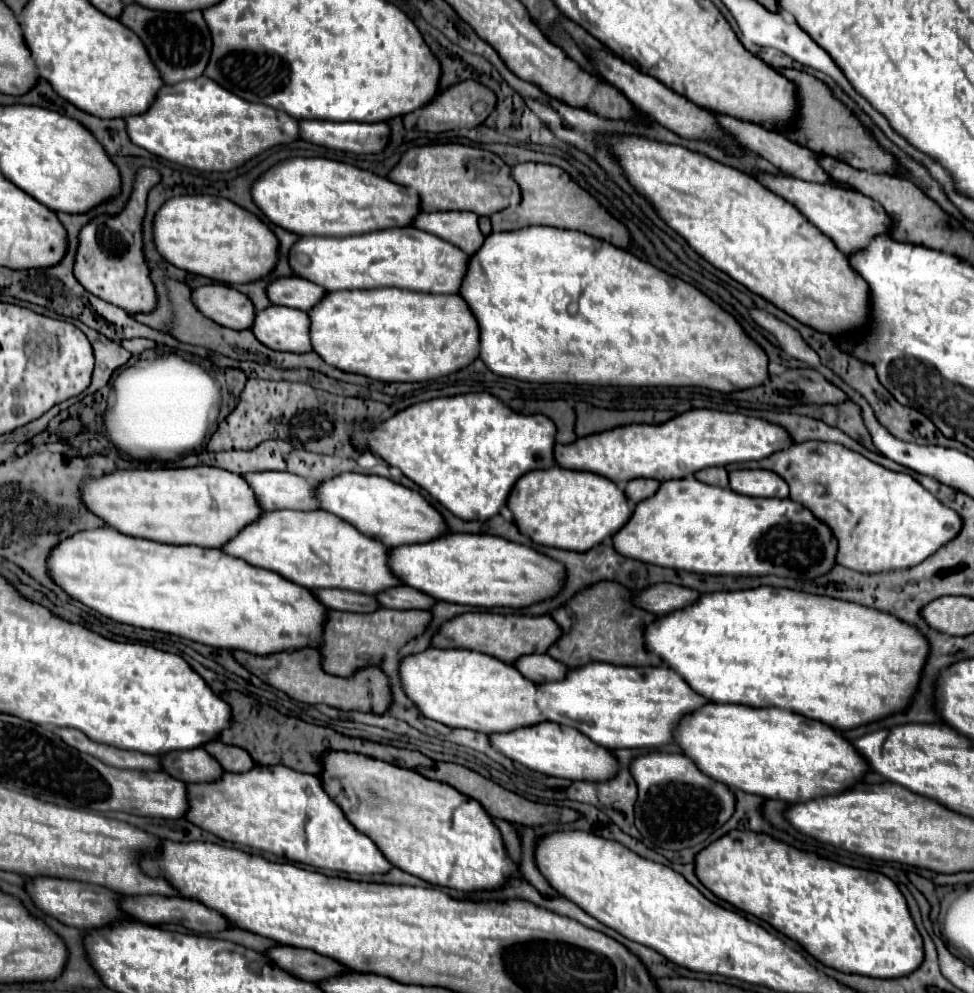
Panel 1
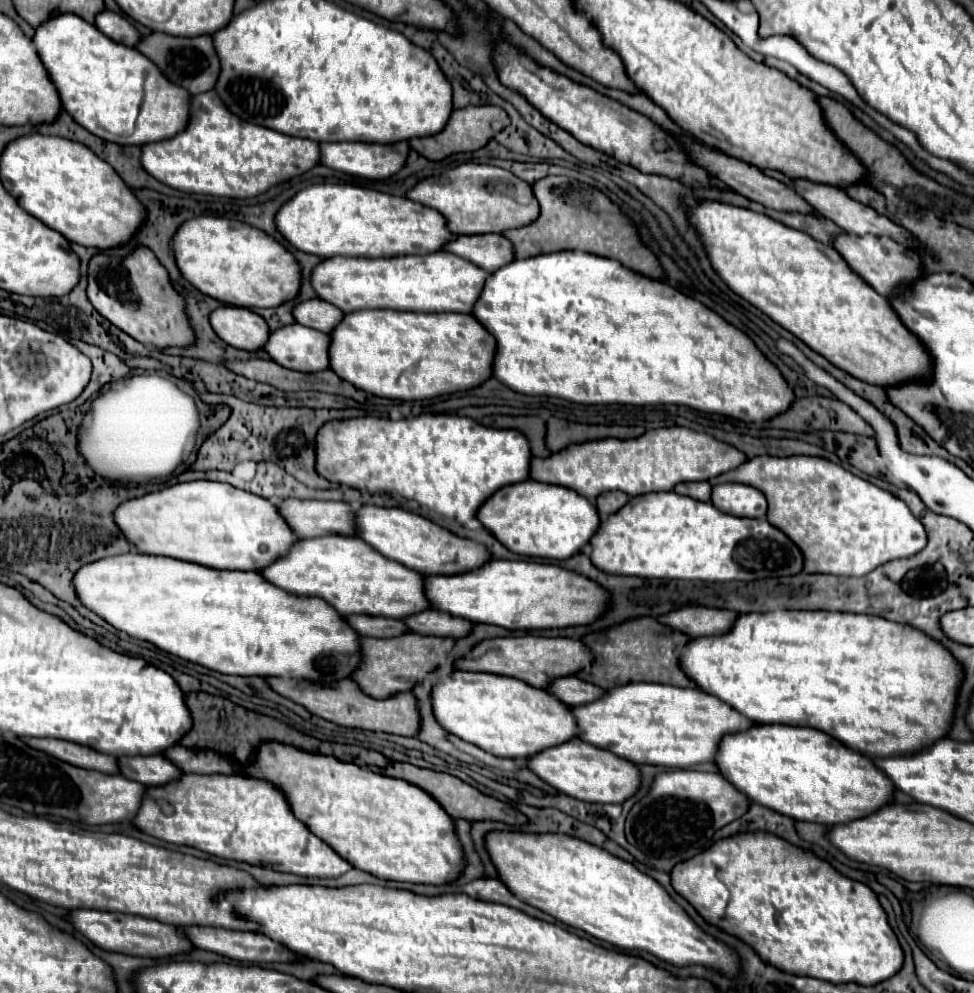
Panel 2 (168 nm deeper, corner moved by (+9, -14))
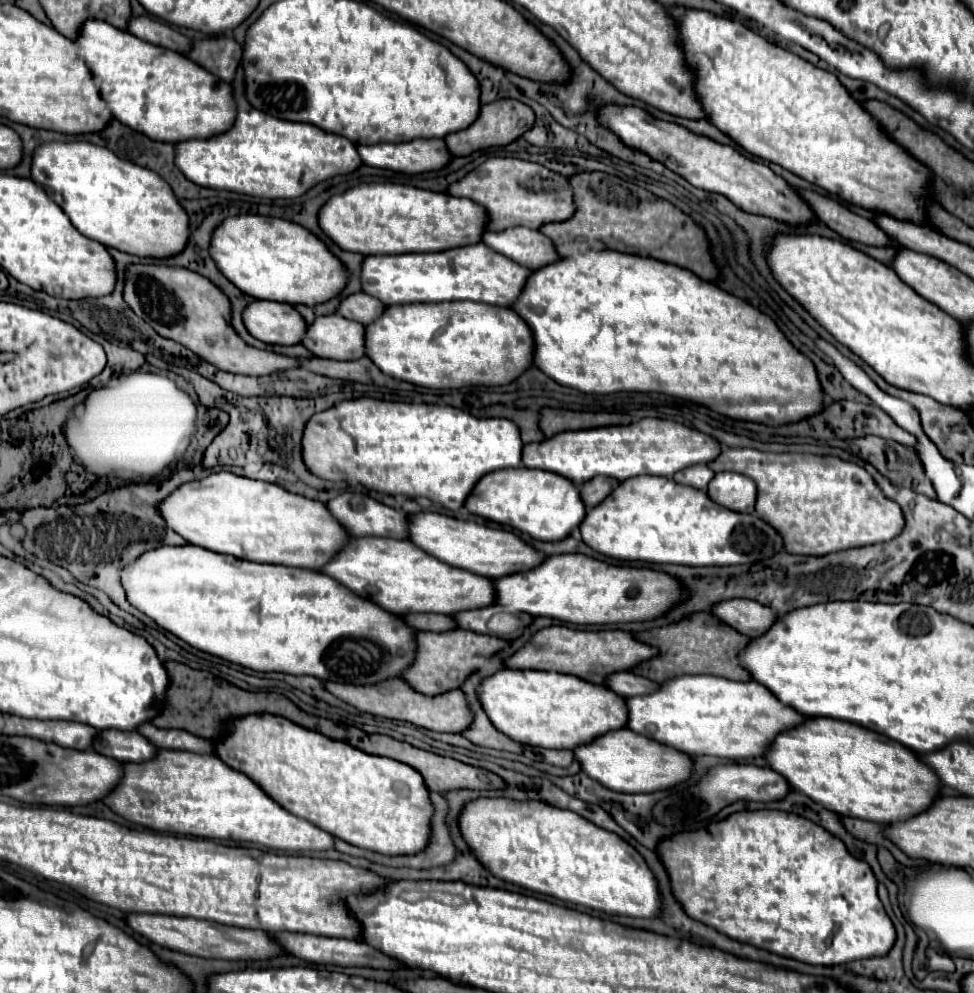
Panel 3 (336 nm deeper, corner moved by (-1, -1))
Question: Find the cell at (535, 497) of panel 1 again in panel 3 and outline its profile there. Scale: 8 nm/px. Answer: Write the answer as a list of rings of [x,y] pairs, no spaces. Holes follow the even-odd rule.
[[[524,467],[486,473],[486,477],[482,477],[474,485],[464,507],[474,515],[510,525],[540,541],[564,539],[586,517],[586,507],[582,505],[582,499],[578,497],[578,487],[572,481],[566,481],[566,477],[558,477],[550,471]]]

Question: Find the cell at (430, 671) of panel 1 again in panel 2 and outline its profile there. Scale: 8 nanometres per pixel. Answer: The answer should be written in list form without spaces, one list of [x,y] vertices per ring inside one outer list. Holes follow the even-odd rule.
[[[454,670],[432,682],[430,700],[436,722],[448,734],[454,734],[494,756],[524,760],[530,754],[574,738],[568,706],[556,702],[552,694],[532,688],[516,678]]]

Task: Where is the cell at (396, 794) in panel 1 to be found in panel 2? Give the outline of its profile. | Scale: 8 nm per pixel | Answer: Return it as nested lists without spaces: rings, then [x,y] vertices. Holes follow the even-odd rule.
[[[278,742],[262,744],[256,766],[246,766],[242,768],[242,772],[256,778],[268,778],[270,782],[276,782],[276,786],[280,786],[284,792],[288,792],[288,800],[292,802],[292,812],[296,814],[296,818],[306,822],[306,826],[314,834],[318,834],[318,838],[328,842],[344,860],[348,860],[358,870],[364,870],[382,880],[432,886],[452,884],[464,874],[466,856],[456,834],[454,818],[418,786],[412,786],[398,778],[382,776],[356,764],[340,762],[334,756],[310,754]]]

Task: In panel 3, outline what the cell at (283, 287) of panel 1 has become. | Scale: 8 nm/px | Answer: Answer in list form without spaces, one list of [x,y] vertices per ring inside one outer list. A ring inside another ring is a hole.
[[[366,293],[350,295],[350,297],[342,299],[342,303],[340,303],[340,315],[348,317],[352,321],[358,321],[362,325],[374,323],[384,313],[384,309],[386,309],[386,305],[380,299],[370,297]]]

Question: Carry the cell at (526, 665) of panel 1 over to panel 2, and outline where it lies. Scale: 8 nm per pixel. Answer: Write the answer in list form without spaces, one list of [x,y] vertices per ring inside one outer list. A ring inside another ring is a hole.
[[[576,676],[554,678],[546,690],[568,706],[578,706],[580,702],[592,702],[592,698],[596,698],[596,694],[604,694],[604,690],[600,690],[598,686],[588,684]]]

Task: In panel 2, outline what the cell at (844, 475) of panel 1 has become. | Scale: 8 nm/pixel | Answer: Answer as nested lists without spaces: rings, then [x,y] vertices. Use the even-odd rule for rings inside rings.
[[[754,456],[744,466],[710,480],[712,486],[724,482],[748,484],[764,492],[768,498],[768,520],[804,550],[804,568],[812,574],[860,578],[886,562],[910,558],[928,544],[924,524],[910,512],[904,500],[826,458]]]

